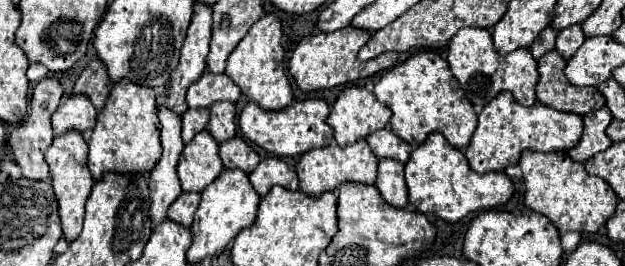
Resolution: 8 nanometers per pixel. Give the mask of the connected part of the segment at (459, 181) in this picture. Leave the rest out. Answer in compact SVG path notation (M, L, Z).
M431 133L425 139L425 143L421 143L419 147L413 149L411 159L405 163L405 183L407 183L407 189L409 189L409 203L419 213L435 213L443 221L449 221L449 223L457 223L473 211L489 211L497 205L503 205L513 195L513 183L503 171L491 171L487 175L475 173L469 167L469 163L465 161L465 155L459 149L455 149L453 145L449 145L445 141L445 137L439 135L439 133Z

